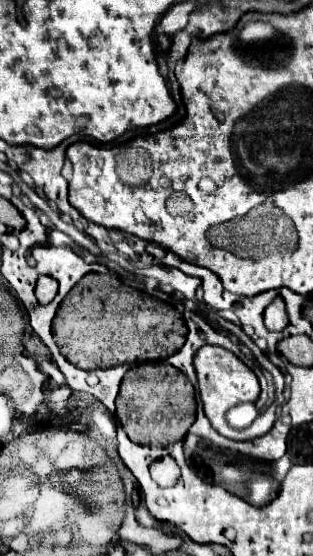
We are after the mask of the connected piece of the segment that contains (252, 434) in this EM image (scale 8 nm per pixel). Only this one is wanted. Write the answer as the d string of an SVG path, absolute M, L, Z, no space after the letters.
M269 407L263 415L259 415L251 427L247 429L233 429L229 431L229 437L227 439L233 439L233 441L249 441L249 439L257 439L261 435L265 435L275 423L275 407Z

